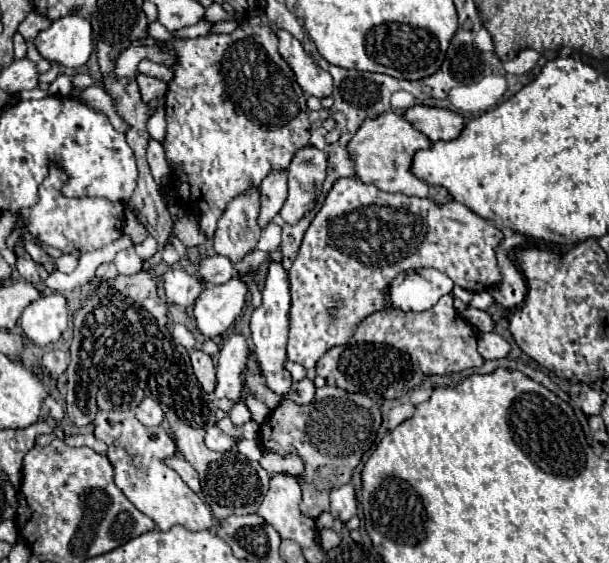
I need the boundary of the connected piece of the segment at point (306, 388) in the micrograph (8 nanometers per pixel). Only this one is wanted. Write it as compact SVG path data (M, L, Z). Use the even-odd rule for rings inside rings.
M305 377L303 381L295 382L293 389L291 389L291 393L289 393L289 397L291 397L294 402L299 403L299 405L307 405L307 403L313 401L315 391L317 391L315 383L313 383L311 379Z

